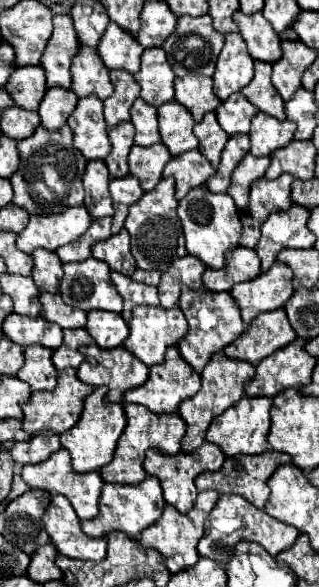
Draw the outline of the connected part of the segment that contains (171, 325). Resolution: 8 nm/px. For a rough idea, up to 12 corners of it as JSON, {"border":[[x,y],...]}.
{"border":[[179,306],[133,312],[123,348],[145,366],[187,336]]}

